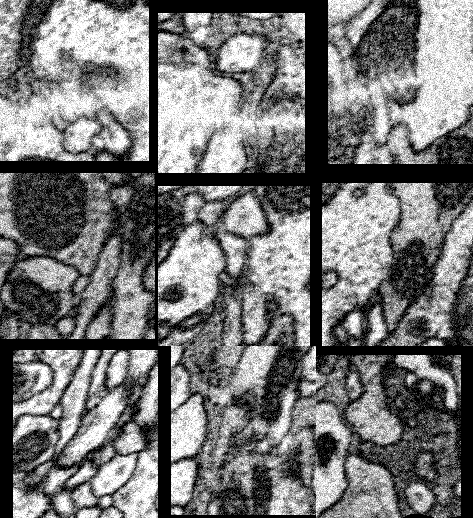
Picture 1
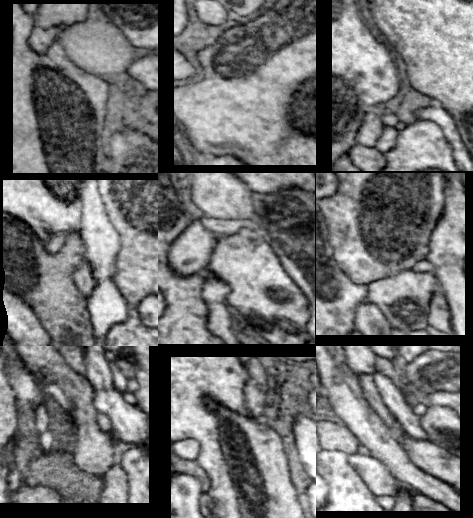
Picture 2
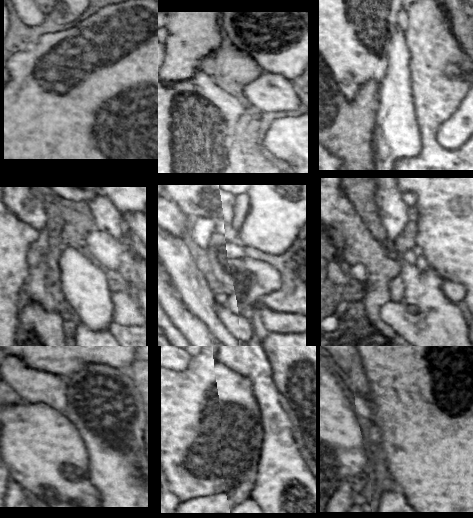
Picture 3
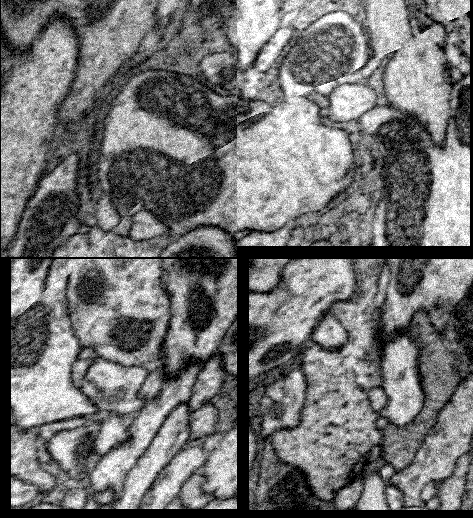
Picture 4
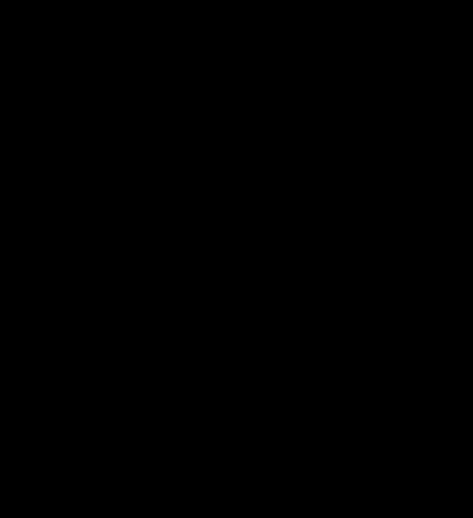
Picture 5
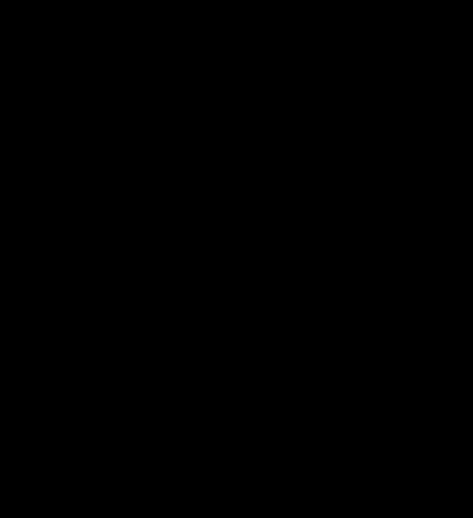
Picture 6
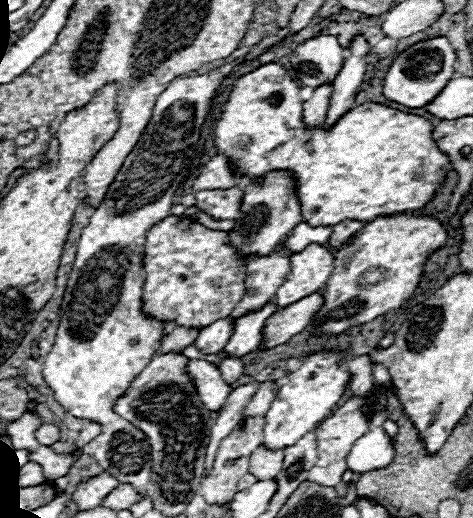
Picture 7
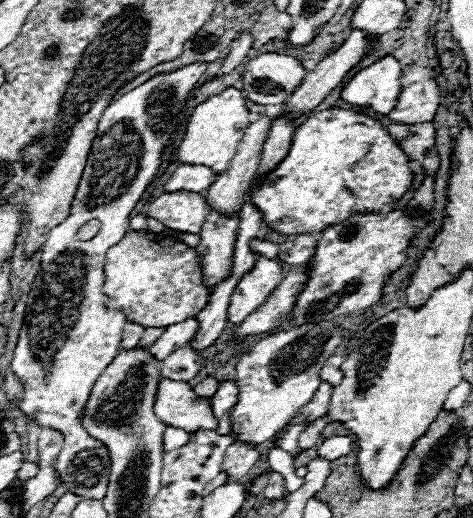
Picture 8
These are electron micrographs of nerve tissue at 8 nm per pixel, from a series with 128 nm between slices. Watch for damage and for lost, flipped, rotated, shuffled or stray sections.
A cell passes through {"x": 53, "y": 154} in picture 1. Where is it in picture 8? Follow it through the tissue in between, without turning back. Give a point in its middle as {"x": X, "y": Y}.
{"x": 157, "y": 282}

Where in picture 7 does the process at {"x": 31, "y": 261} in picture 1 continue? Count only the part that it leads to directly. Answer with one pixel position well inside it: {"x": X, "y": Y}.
{"x": 212, "y": 391}

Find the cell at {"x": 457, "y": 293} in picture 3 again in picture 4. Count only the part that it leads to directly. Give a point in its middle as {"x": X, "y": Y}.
{"x": 347, "y": 499}

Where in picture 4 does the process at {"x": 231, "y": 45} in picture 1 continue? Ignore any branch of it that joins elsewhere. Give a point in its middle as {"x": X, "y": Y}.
{"x": 347, "y": 103}

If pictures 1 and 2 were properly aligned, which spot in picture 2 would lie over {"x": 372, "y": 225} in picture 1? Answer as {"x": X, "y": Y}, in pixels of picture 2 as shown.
{"x": 98, "y": 265}

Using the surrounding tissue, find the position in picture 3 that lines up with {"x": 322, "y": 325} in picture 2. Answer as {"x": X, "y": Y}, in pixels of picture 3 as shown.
{"x": 133, "y": 200}

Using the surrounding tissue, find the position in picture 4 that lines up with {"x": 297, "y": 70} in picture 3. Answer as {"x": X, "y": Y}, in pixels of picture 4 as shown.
{"x": 285, "y": 94}

